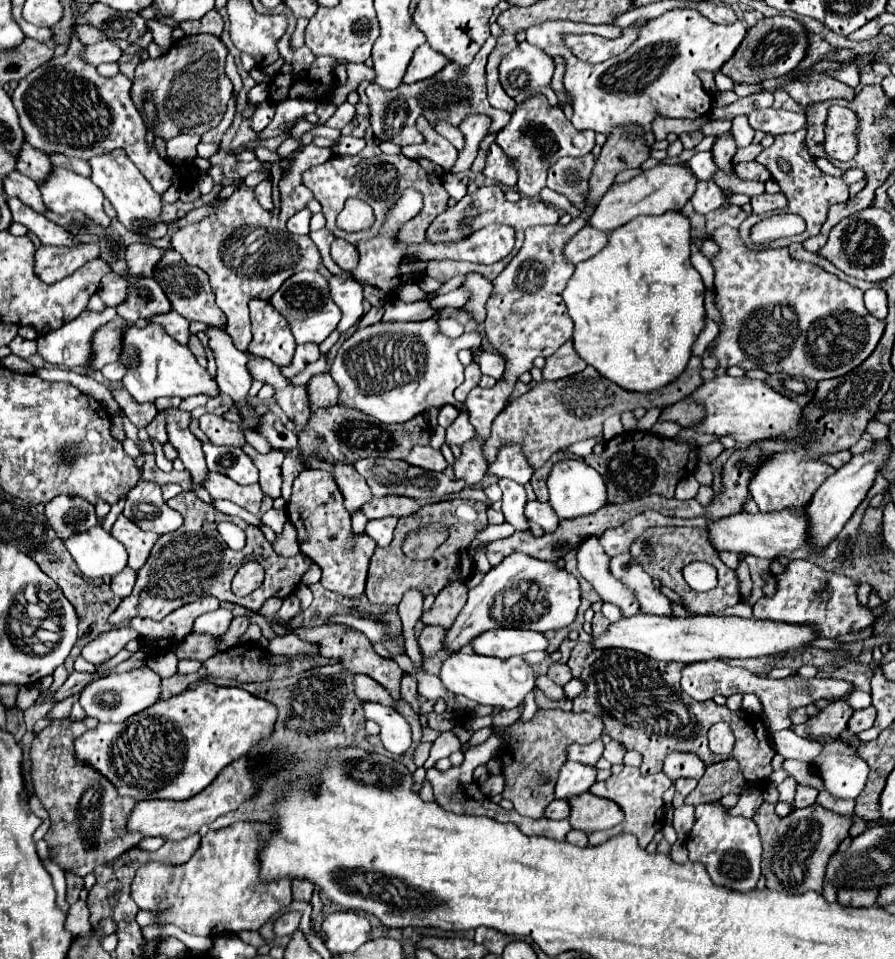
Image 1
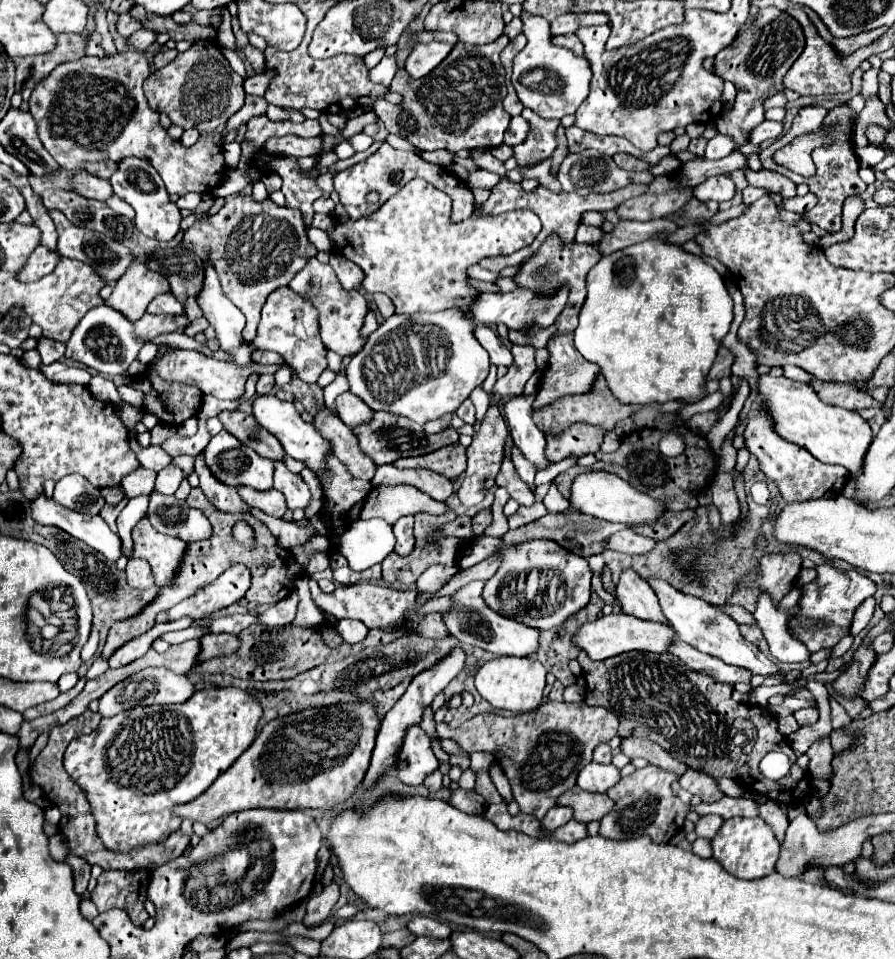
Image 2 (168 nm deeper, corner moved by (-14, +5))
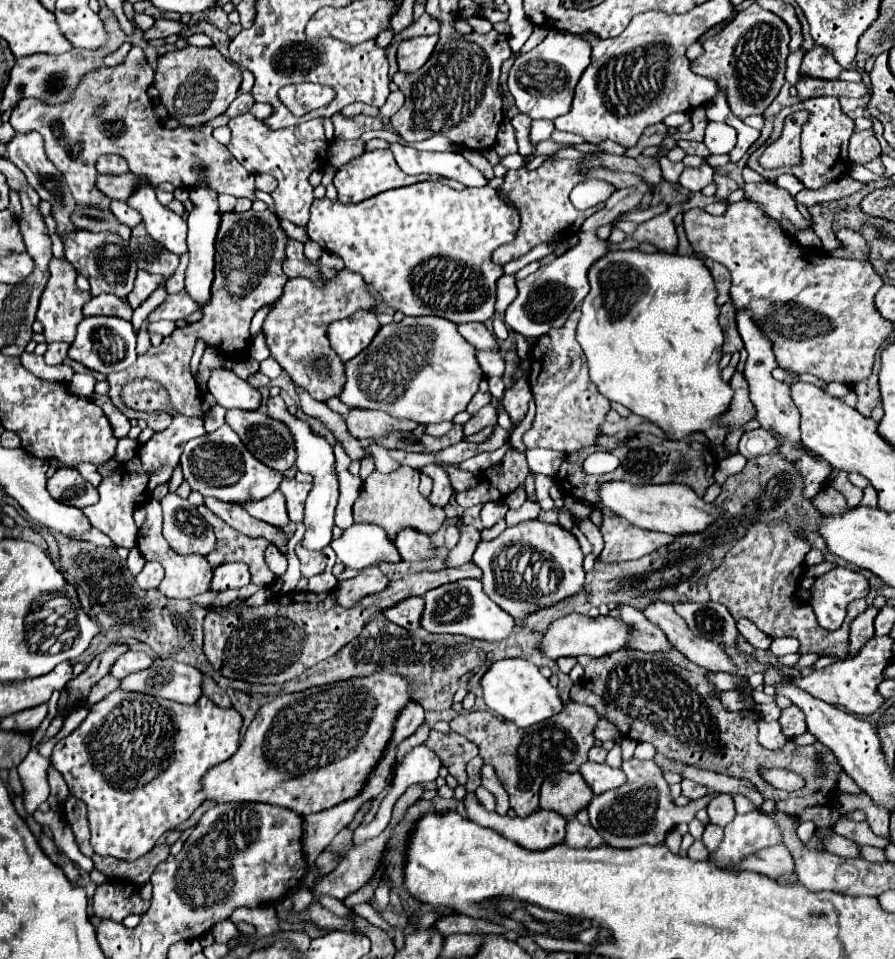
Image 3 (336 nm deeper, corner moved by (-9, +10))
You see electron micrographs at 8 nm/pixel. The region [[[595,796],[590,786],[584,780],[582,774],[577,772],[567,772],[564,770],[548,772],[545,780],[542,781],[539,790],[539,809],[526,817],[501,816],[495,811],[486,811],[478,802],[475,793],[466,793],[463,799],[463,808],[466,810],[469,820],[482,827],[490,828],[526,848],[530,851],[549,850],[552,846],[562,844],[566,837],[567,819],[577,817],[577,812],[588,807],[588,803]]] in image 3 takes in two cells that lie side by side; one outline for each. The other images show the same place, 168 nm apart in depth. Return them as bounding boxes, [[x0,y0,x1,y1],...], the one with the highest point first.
[[539,771,595,819],[463,793,567,851]]

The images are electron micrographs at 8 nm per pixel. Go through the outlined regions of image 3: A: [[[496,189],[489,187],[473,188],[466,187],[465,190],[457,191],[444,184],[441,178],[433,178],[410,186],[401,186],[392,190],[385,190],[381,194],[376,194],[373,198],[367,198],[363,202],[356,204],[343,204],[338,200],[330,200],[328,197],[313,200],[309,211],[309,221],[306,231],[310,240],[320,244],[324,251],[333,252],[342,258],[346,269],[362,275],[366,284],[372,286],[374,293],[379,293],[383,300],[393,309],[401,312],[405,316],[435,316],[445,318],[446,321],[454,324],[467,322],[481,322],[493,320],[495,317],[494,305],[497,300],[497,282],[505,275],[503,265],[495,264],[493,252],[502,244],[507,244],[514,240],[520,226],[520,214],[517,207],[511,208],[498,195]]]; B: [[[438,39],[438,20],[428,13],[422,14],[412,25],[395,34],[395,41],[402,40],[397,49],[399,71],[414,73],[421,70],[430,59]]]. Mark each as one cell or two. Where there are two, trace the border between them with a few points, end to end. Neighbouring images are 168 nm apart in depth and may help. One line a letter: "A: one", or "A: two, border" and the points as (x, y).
A: one
B: two, border (438, 34), (419, 35), (402, 40)

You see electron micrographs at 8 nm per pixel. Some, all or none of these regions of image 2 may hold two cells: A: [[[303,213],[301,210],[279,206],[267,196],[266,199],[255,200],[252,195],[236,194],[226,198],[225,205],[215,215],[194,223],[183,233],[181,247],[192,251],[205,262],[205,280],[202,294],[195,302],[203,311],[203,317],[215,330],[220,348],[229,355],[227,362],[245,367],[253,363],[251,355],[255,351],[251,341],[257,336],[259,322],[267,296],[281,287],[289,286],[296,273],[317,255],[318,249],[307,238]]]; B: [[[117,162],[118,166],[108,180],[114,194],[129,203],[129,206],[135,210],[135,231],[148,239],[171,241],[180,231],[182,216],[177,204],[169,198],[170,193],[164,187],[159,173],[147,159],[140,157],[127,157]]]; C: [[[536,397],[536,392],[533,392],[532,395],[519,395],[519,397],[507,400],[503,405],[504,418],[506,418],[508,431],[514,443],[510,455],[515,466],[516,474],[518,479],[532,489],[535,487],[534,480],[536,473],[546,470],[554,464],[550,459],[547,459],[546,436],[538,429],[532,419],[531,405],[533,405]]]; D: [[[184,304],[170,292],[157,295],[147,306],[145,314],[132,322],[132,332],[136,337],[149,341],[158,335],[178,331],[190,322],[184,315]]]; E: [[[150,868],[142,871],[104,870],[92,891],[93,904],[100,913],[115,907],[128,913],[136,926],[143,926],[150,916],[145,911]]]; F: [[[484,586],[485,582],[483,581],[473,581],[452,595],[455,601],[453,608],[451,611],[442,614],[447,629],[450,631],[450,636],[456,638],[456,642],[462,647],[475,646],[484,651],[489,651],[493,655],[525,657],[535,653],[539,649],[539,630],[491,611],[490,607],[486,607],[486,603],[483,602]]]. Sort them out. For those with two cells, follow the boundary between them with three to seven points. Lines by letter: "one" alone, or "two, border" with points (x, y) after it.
A: two, border (205, 263), (213, 268), (222, 292), (243, 315), (245, 324), (241, 334), (250, 341)
B: one
C: two, border (514, 445), (519, 453), (538, 471)
D: two, border (146, 312), (160, 315), (183, 314)
E: one
F: one

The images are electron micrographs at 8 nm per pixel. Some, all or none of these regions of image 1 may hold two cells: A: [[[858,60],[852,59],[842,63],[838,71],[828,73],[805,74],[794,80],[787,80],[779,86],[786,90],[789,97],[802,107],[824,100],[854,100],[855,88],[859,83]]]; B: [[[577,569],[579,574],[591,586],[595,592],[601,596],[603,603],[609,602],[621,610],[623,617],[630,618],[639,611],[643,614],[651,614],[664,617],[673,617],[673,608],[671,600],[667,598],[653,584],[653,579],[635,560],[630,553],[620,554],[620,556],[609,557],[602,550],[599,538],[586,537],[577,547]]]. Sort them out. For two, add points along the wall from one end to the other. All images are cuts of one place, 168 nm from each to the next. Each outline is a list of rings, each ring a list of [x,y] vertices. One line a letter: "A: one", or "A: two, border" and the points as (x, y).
A: two, border (828, 72), (841, 81), (854, 91)
B: two, border (611, 557), (609, 561), (610, 571), (632, 591), (640, 610)

